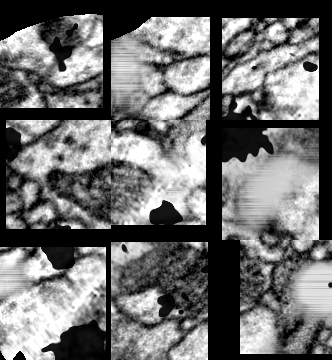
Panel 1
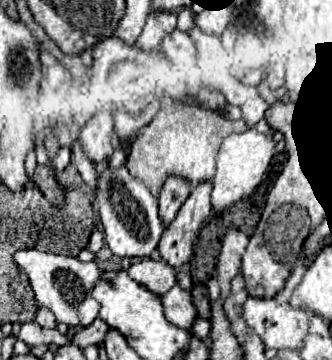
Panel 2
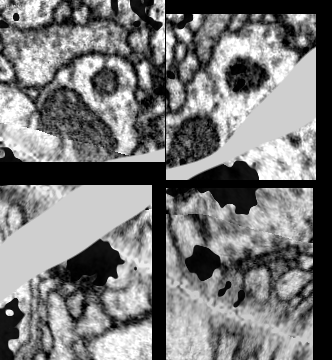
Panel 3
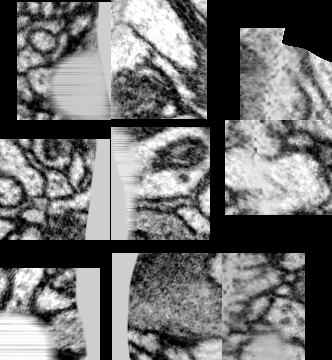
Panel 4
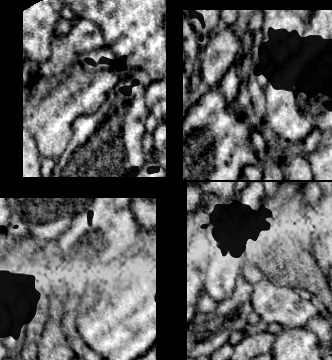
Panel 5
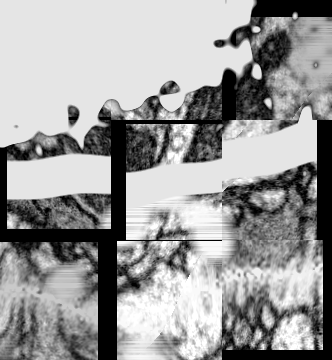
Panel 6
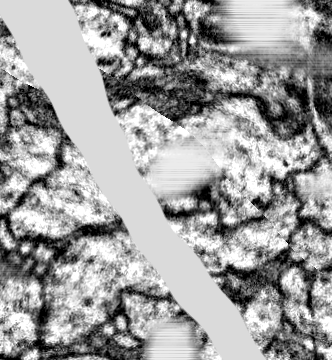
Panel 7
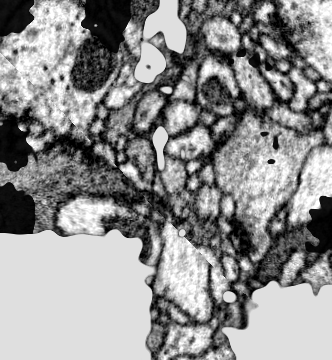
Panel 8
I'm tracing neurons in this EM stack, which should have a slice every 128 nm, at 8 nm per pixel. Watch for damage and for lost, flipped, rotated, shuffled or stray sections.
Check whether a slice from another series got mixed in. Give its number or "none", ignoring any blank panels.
7

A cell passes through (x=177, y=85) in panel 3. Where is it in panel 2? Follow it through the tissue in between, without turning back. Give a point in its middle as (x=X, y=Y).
(x=138, y=0)

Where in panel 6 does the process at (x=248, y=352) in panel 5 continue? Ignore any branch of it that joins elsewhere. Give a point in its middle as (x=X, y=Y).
(x=241, y=334)

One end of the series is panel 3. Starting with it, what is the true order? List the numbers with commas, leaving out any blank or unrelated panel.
3, 6, 1, 5, 4, 2, 8

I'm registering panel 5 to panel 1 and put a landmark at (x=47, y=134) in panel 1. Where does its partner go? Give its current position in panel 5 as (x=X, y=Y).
(x=275, y=100)

